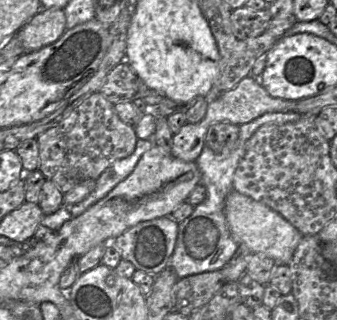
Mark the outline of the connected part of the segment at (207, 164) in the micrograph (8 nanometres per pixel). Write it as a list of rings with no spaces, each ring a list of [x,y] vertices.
[[[298,112],[265,113],[248,123],[239,125],[239,137],[234,149],[227,157],[219,157],[206,145],[203,147],[195,162],[201,173],[200,184],[205,186],[207,196],[203,202],[195,206],[193,213],[188,218],[178,223],[178,236],[170,259],[170,267],[179,279],[221,270],[230,261],[238,248],[238,243],[232,237],[224,207],[227,195],[234,189],[233,176],[245,154],[246,143],[253,133],[263,125],[296,122],[302,116],[303,114]]]

